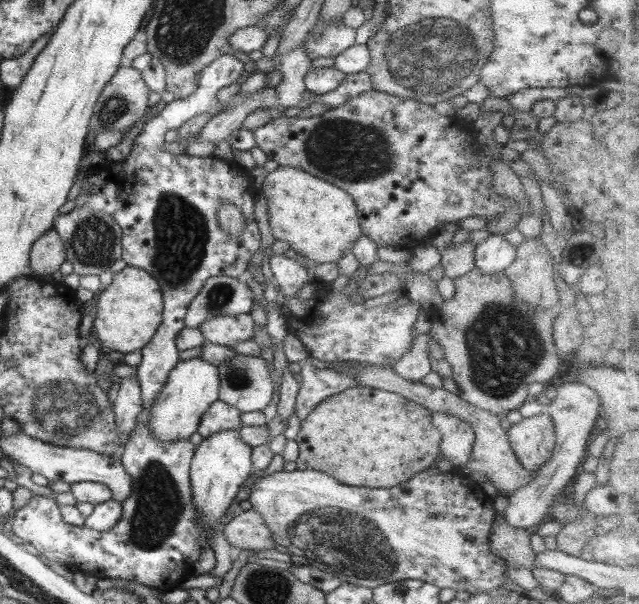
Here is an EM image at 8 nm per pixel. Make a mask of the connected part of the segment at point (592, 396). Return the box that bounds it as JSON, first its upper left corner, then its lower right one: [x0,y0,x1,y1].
[504,383,602,530]

